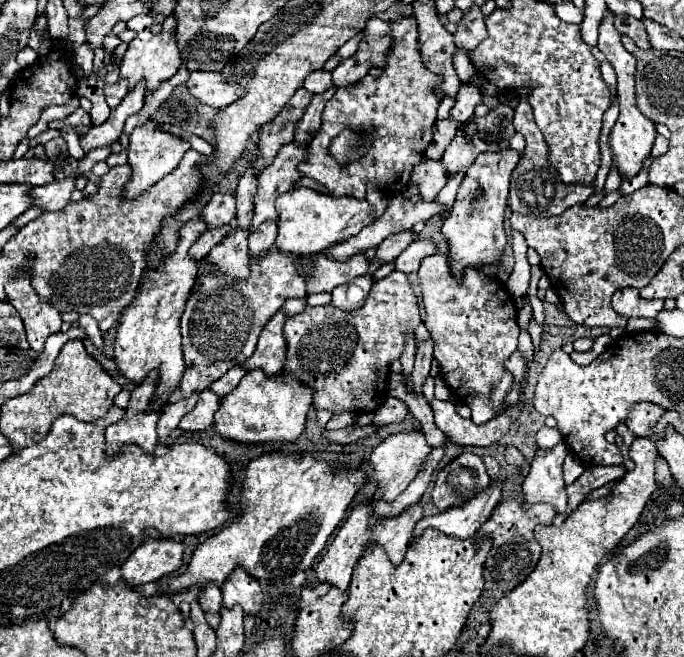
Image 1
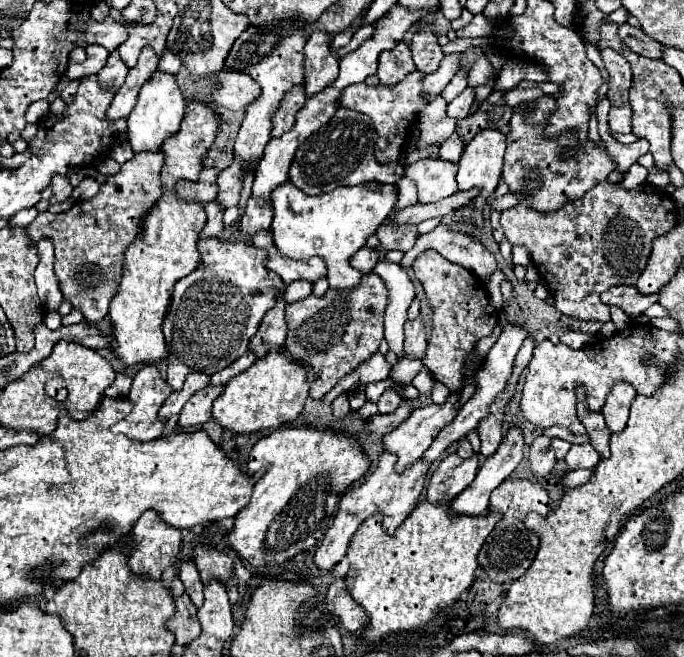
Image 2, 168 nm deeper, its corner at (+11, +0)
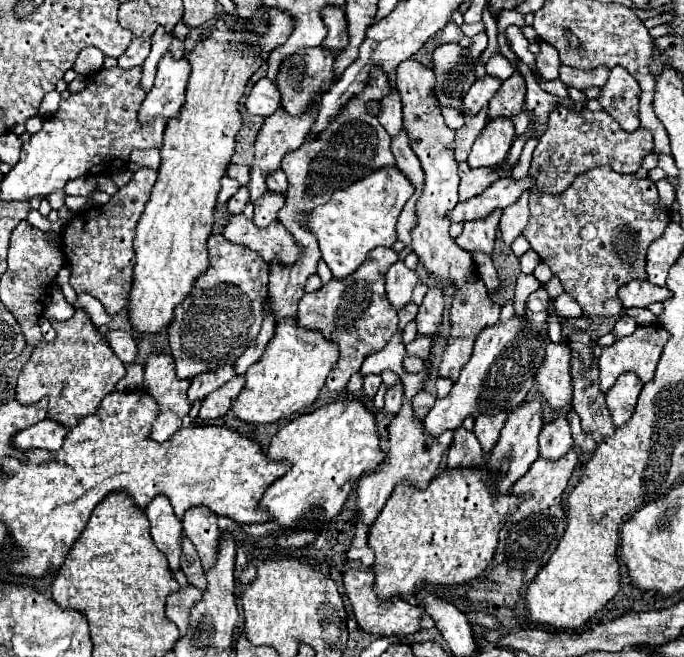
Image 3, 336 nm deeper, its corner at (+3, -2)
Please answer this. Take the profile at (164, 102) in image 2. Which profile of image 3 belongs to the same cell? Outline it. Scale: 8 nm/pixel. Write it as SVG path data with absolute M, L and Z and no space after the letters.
M165 56L159 60L155 84L139 110L139 124L147 124L157 116L163 116L165 120L179 116L185 102L189 72L191 66L185 58L173 60L171 56Z

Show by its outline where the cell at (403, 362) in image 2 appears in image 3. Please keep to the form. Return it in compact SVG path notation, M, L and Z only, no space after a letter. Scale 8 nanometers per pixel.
M417 336L413 342L409 342L407 346L407 354L409 356L417 356L421 360L427 360L429 358L429 350L431 350L431 338L425 338L425 336Z

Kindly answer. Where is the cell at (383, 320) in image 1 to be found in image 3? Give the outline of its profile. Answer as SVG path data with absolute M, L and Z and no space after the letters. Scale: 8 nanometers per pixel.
M365 260L357 272L343 280L331 280L321 290L303 294L299 300L297 324L305 330L321 332L323 338L339 346L339 360L329 374L327 388L331 392L345 390L349 378L359 372L363 360L387 346L397 332L397 312L393 312L385 296L385 278L377 270L377 264Z

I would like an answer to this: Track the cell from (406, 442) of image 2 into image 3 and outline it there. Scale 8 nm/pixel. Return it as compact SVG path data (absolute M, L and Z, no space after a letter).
M541 286L537 292L531 294L529 300L535 300L535 306L539 306L537 302L541 300L541 310L535 310L535 308L531 310L531 304L527 304L529 326L521 326L519 320L513 318L507 324L497 322L495 326L485 328L485 332L477 336L471 360L461 368L461 376L453 384L453 390L449 392L449 396L437 400L435 406L425 416L423 428L427 434L439 436L447 430L457 430L467 416L479 416L481 410L493 416L501 410L513 410L525 400L525 394L535 384L535 370L541 366L541 356L547 342L543 324L547 320L549 294Z

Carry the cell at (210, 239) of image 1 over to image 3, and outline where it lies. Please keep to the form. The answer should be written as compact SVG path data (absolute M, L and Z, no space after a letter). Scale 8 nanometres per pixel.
M241 186L239 192L237 192L237 196L231 196L231 200L227 202L227 206L225 206L225 216L235 216L237 212L241 214L243 208L245 208L245 204L247 204L247 200L249 200L249 196L247 196L247 192L245 192L243 186Z

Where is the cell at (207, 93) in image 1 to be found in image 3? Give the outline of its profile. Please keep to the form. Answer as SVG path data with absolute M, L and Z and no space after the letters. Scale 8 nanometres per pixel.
M261 78L259 82L253 84L251 94L245 102L245 108L249 114L259 114L263 118L271 116L279 106L281 106L281 94L277 86L267 78Z

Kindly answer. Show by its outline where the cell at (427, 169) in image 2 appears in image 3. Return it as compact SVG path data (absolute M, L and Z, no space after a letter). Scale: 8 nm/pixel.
M467 162L459 164L459 176L461 176L461 186L459 186L459 198L461 200L469 200L471 196L477 196L483 192L483 188L487 188L489 184L493 184L495 180L505 176L505 162L501 164L501 168L497 168L497 172L485 172L485 170L473 170L469 168Z

